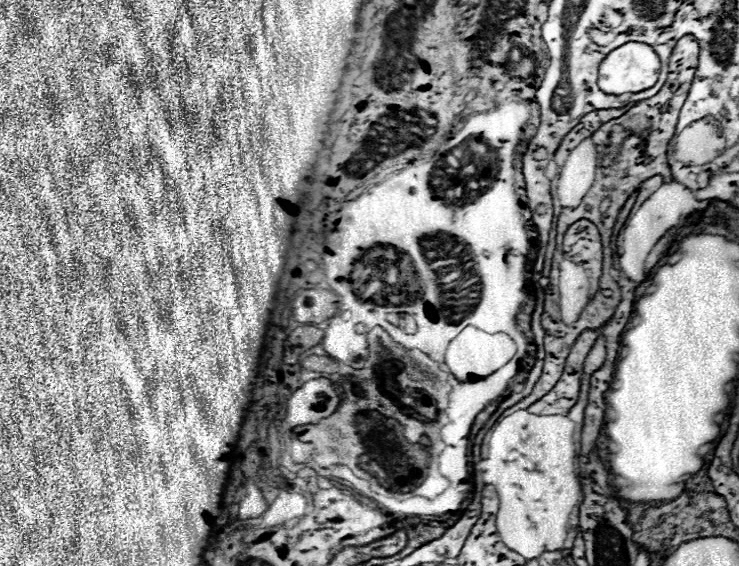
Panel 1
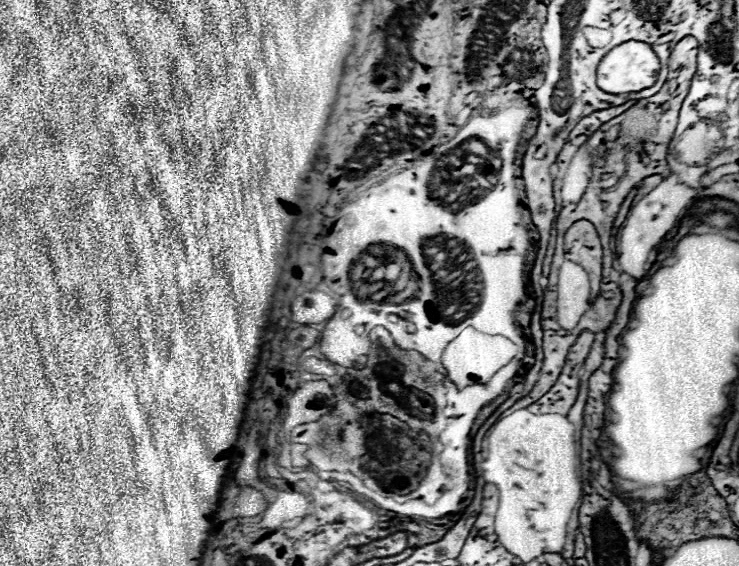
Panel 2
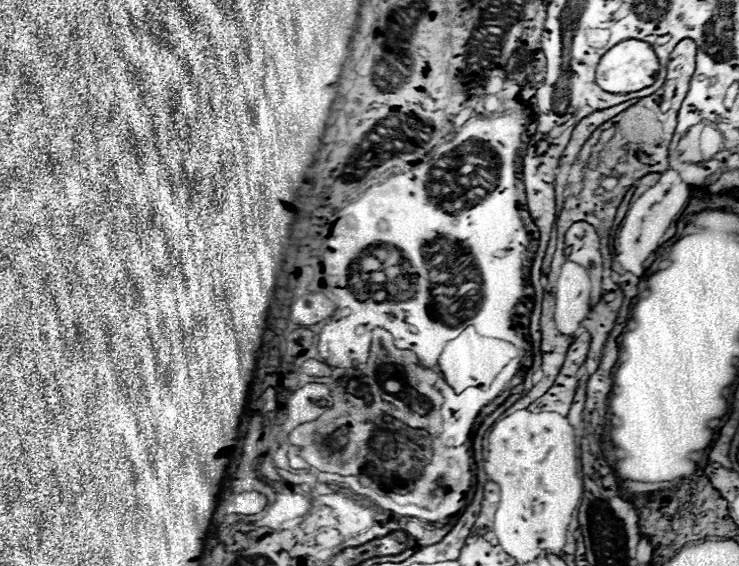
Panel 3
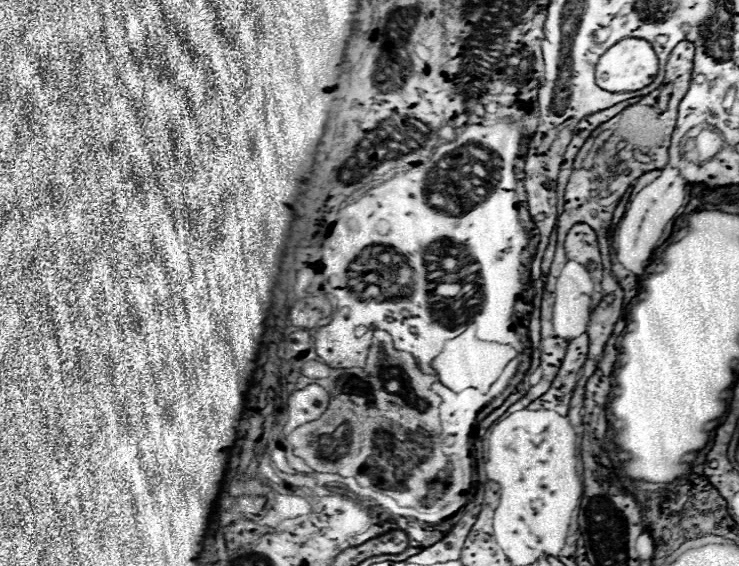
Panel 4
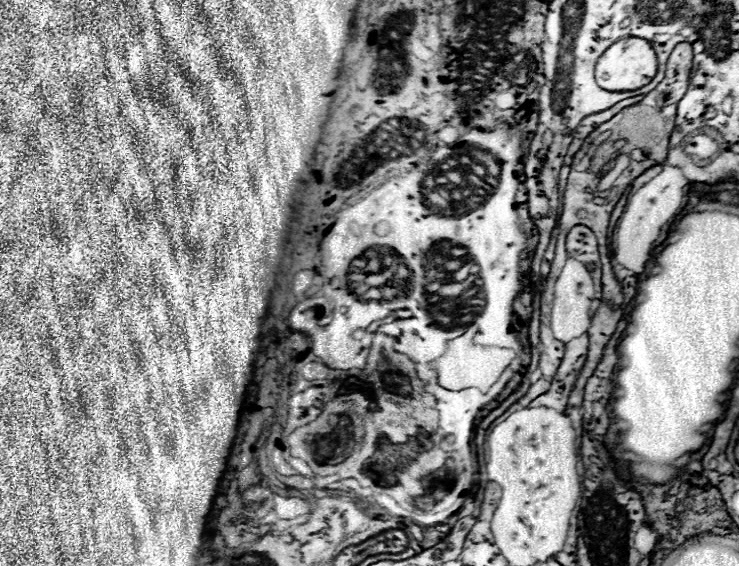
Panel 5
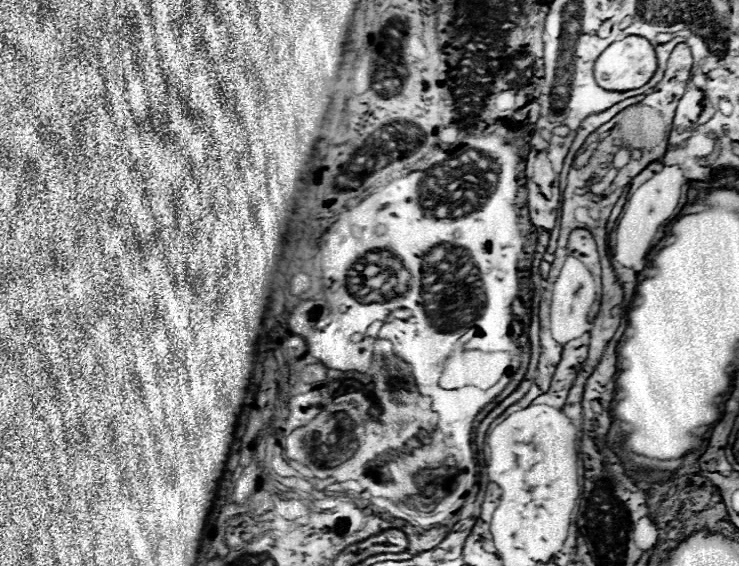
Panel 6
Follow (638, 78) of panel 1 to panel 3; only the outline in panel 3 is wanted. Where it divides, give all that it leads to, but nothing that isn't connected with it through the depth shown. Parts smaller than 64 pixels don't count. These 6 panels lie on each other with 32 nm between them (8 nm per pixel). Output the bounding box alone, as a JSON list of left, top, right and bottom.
[596,40,658,94]

